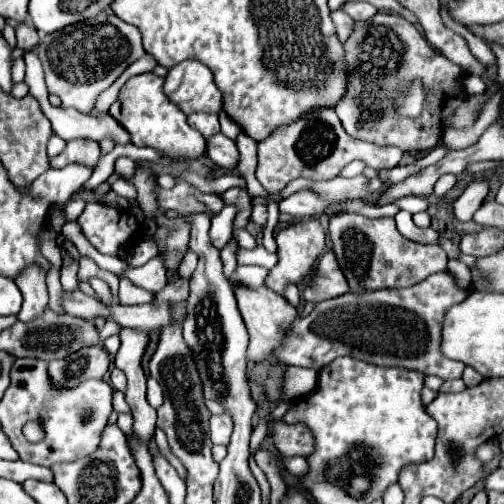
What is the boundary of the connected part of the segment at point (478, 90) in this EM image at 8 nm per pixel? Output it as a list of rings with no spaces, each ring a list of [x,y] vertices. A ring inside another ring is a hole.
[[[466,76],[464,78],[464,88],[470,90],[470,94],[482,94],[486,90],[486,82],[478,76]]]

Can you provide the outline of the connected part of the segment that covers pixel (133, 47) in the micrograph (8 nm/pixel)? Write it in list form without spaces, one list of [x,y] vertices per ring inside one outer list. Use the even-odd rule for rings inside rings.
[[[102,14],[80,22],[80,30],[68,26],[60,32],[46,34],[38,44],[38,58],[44,64],[48,92],[62,100],[64,108],[76,108],[82,114],[92,114],[96,98],[132,64],[144,56],[140,30],[126,24],[114,14]]]

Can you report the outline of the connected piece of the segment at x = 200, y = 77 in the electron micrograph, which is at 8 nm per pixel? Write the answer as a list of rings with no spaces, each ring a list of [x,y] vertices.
[[[184,60],[170,68],[164,92],[184,114],[222,112],[222,92],[214,84],[210,68],[198,60]]]

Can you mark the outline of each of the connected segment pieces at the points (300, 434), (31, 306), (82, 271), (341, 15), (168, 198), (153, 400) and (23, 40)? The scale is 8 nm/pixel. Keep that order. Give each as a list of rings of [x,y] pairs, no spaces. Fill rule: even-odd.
[[[276,422],[272,436],[282,456],[308,456],[314,450],[314,438],[304,424],[288,426],[284,422]]]
[[[38,266],[26,268],[16,278],[16,286],[20,288],[20,292],[24,296],[18,320],[20,322],[32,322],[32,318],[38,318],[40,314],[44,314],[44,310],[48,306],[48,292],[46,292],[46,274],[44,274],[44,270],[38,268]]]
[[[80,258],[78,264],[80,264],[80,268],[78,268],[78,280],[82,280],[82,282],[88,282],[92,276],[98,276],[98,272],[100,272],[100,268],[96,266],[96,262],[90,260],[90,258]]]
[[[336,10],[330,14],[336,27],[336,33],[340,41],[346,41],[353,31],[354,21],[342,10]]]
[[[176,182],[172,190],[158,190],[158,204],[162,210],[178,210],[182,216],[192,212],[204,212],[214,216],[222,208],[222,200],[216,194],[202,194],[186,182]]]
[[[148,378],[148,402],[150,402],[154,408],[158,408],[158,406],[162,404],[162,400],[164,400],[164,394],[162,394],[160,384],[158,384],[154,378]]]
[[[20,24],[20,26],[16,28],[16,38],[18,38],[16,48],[22,50],[22,52],[28,52],[32,46],[36,46],[36,42],[38,42],[38,32],[34,30],[34,26]]]

